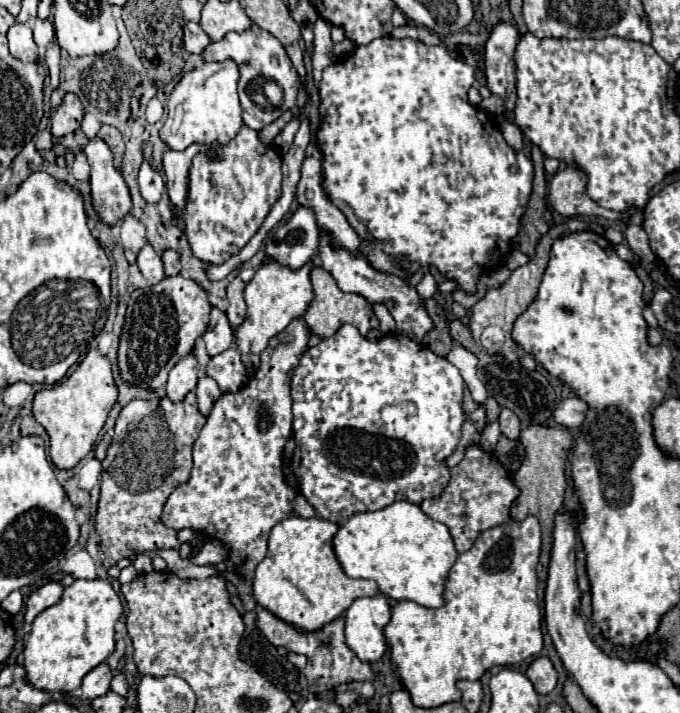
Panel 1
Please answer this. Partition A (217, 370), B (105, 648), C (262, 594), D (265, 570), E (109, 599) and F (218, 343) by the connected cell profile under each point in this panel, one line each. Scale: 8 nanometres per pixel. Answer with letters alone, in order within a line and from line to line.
A
B E
C D
F

